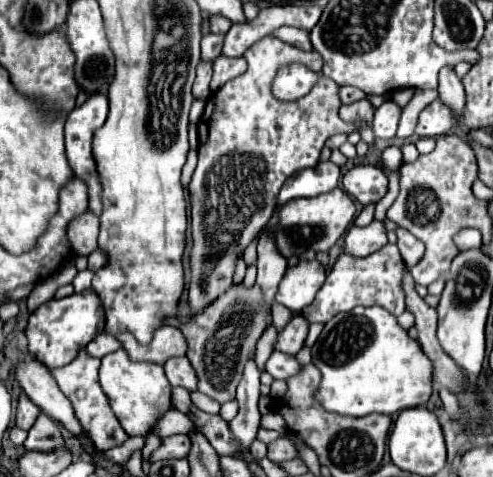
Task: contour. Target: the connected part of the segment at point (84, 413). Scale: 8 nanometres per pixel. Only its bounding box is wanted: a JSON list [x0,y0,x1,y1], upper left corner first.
[53,349,129,451]

